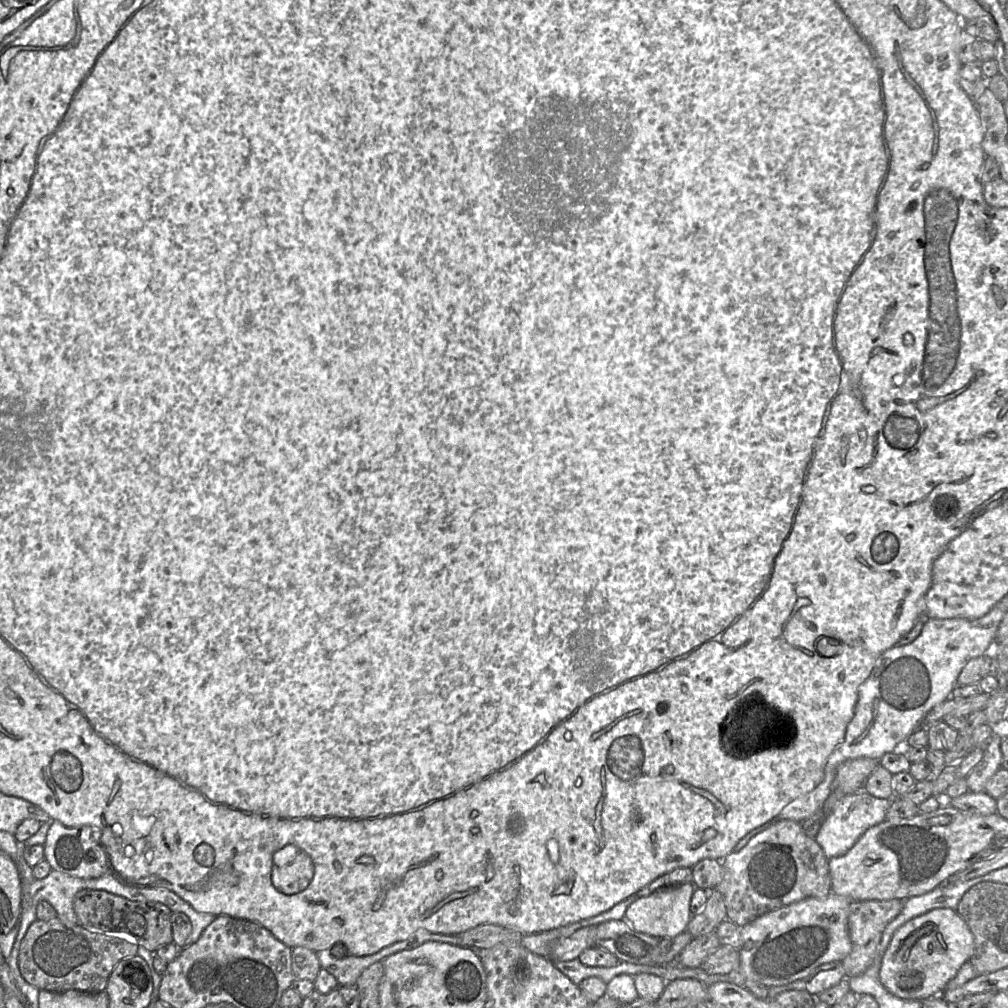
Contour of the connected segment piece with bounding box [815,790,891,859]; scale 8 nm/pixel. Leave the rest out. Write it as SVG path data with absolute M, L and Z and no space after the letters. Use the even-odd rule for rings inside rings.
M865 790L839 799L815 836L825 856L830 859L846 854L867 829L886 820L890 804L891 799L876 798Z

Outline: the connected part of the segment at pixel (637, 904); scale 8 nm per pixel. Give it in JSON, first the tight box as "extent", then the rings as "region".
{"extent":[624,883,696,938],"region":[[[693,883],[662,888],[649,896],[639,897],[626,910],[624,919],[637,932],[656,938],[671,938],[686,930],[692,918],[690,901],[696,889]]]}

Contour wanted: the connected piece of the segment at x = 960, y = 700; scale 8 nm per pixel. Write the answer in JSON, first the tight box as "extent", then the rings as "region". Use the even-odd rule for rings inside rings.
{"extent":[922,693,990,726],"region":[[[980,693],[968,697],[949,698],[933,707],[924,717],[922,726],[943,720],[947,715],[965,716],[977,710],[984,710],[990,694]]]}

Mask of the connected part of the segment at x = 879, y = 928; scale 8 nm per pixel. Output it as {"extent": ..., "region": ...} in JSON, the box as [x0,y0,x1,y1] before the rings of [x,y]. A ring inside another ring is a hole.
{"extent":[841,900,905,979],"region":[[[866,900],[852,902],[848,917],[851,952],[841,961],[845,978],[850,979],[863,974],[873,963],[878,945],[886,926],[901,912],[905,900]]]}

